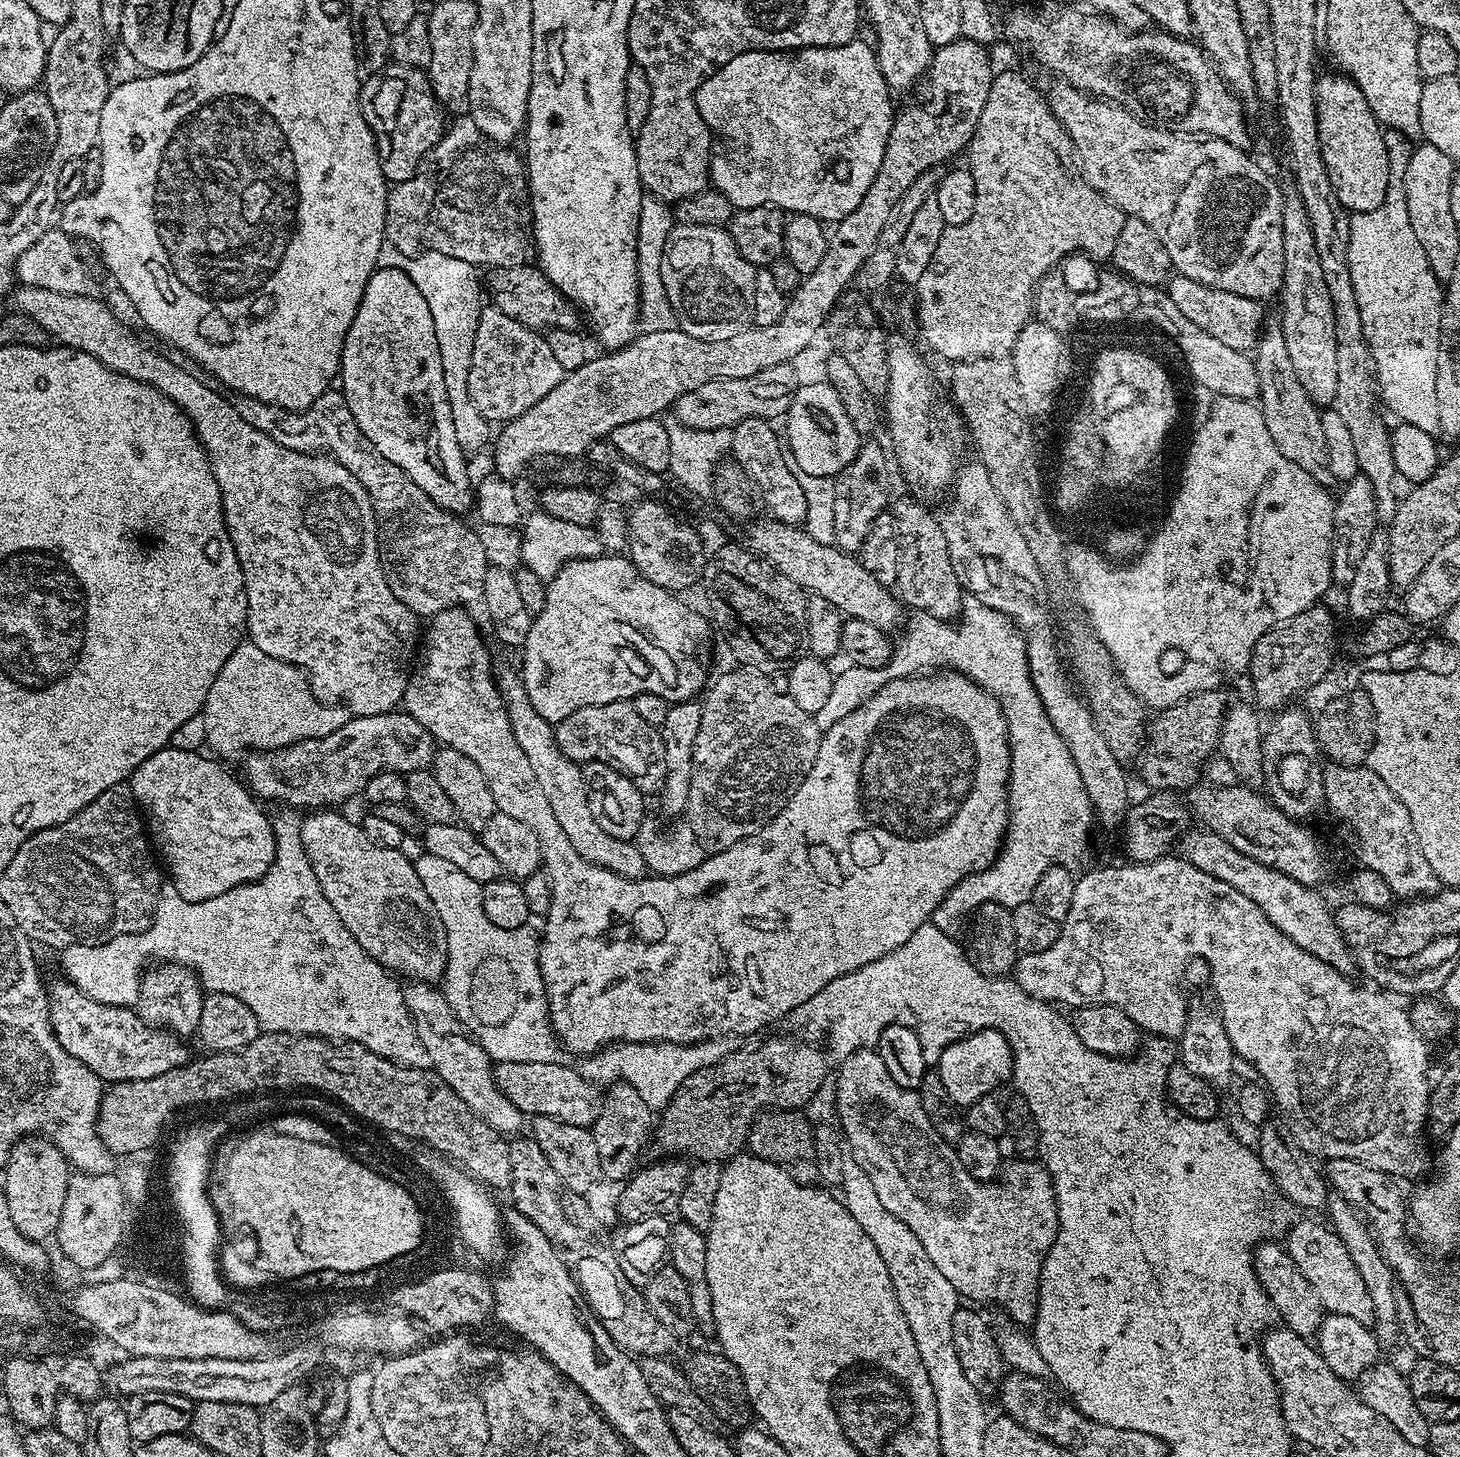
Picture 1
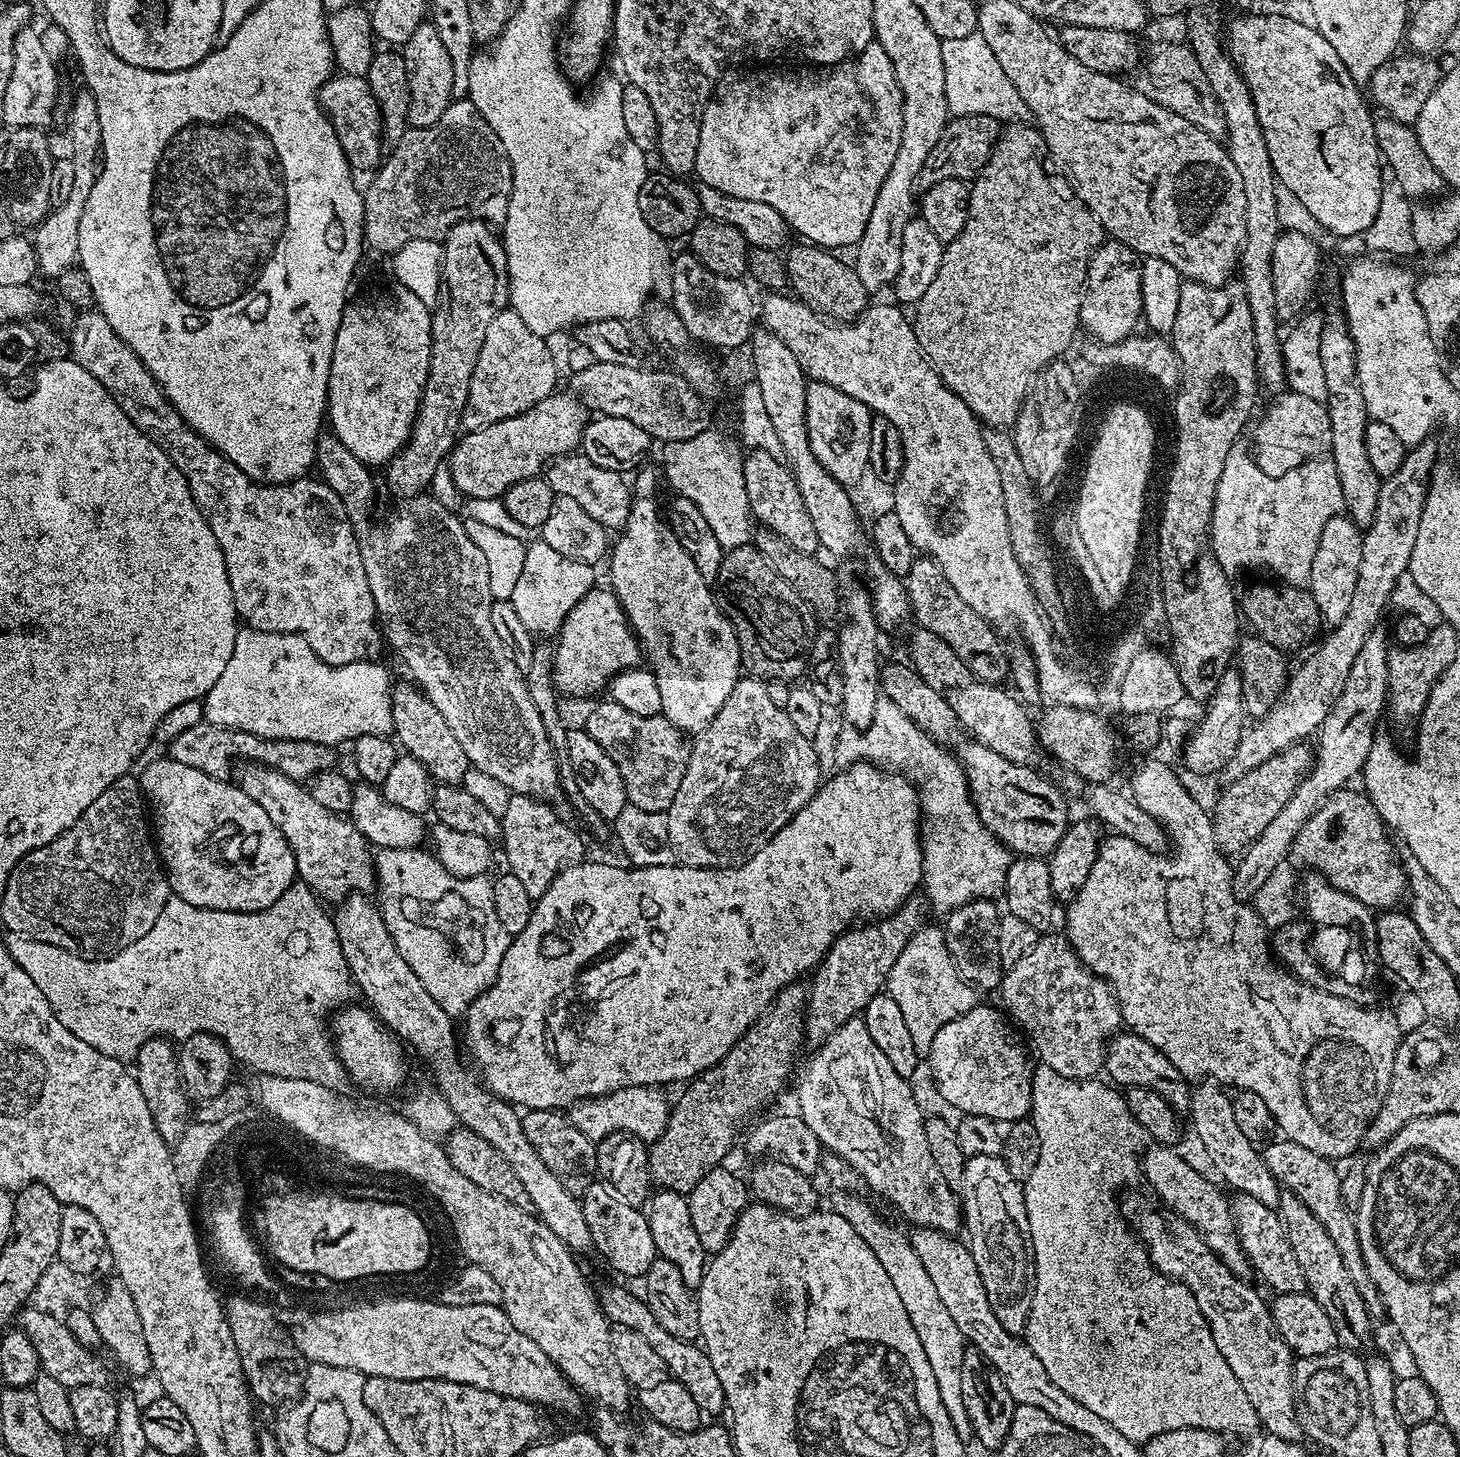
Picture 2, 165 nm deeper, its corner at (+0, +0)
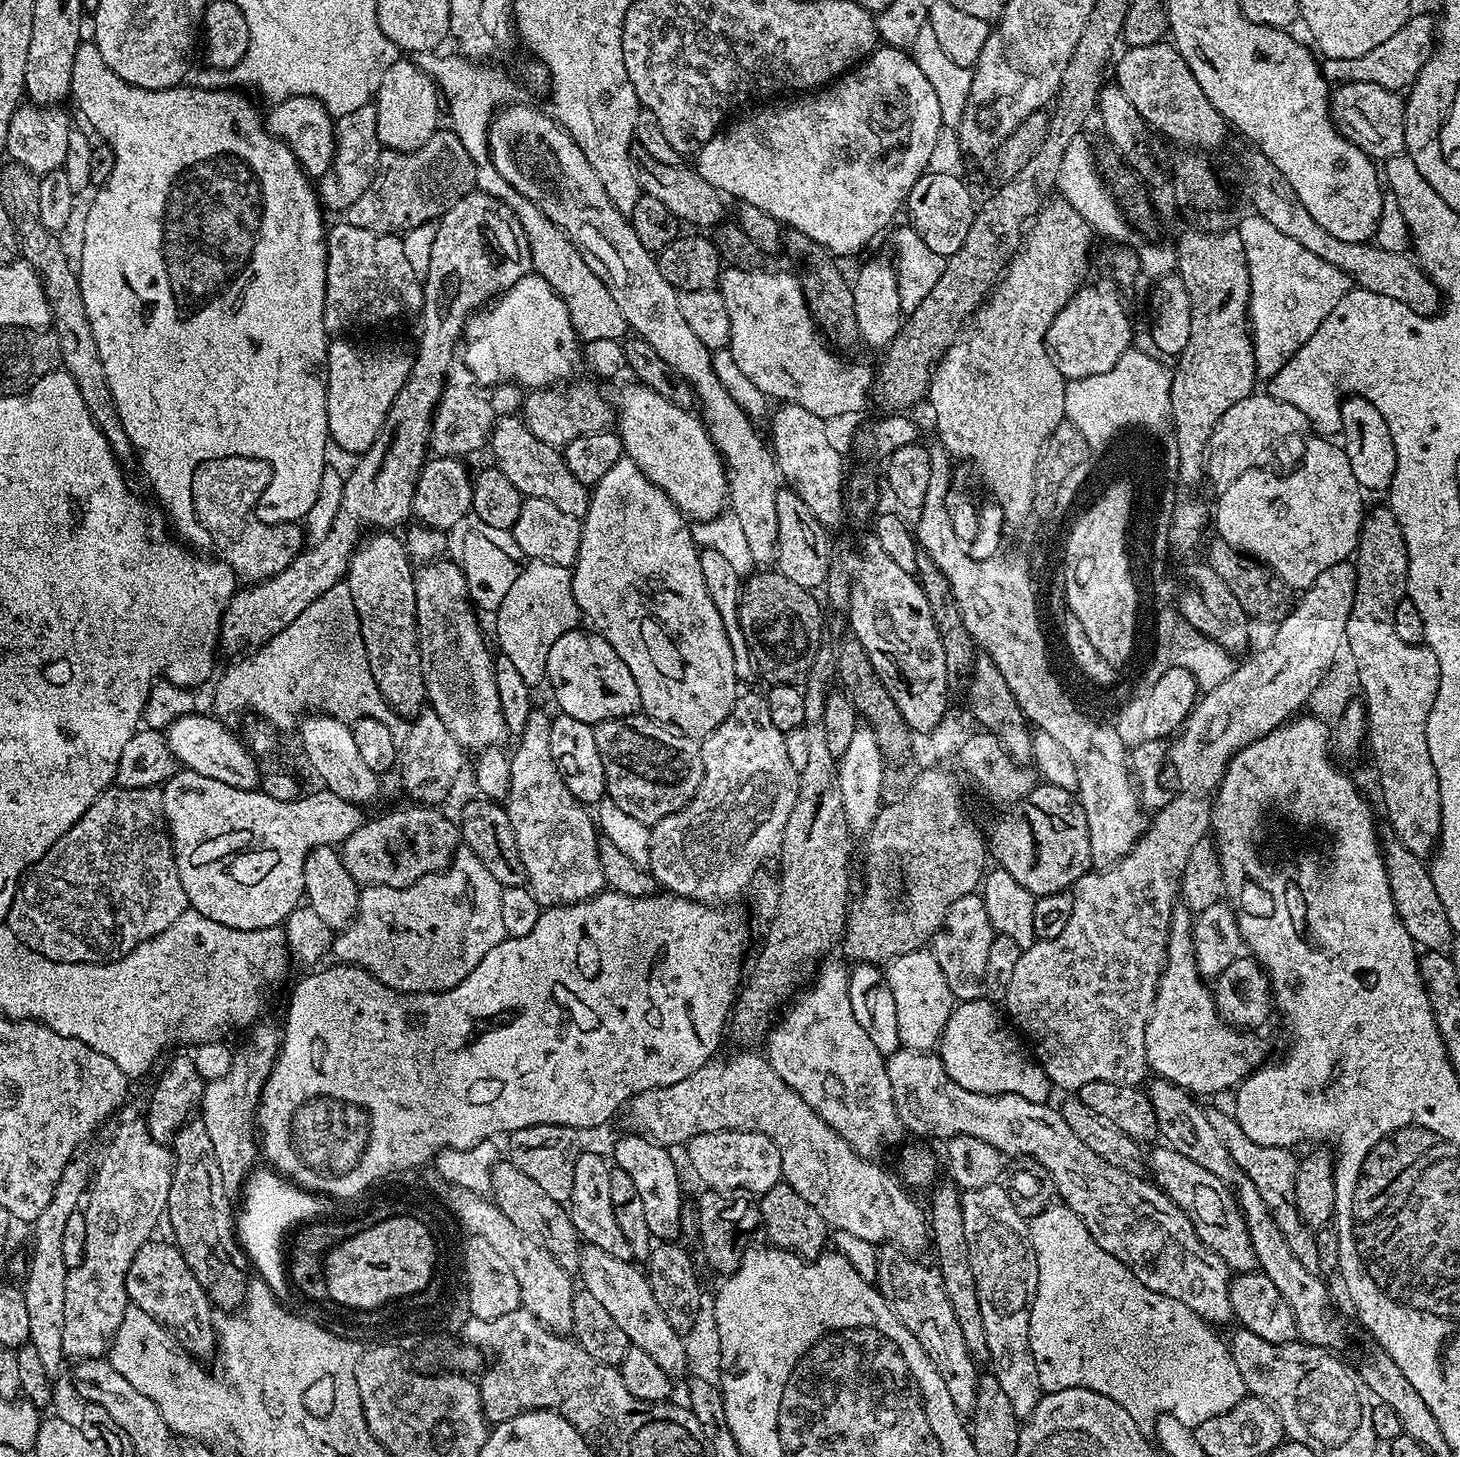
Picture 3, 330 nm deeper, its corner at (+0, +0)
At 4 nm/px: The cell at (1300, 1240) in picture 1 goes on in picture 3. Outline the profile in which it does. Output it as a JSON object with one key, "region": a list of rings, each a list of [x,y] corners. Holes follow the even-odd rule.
{"region":[[[1163,1147],[1154,1149],[1148,1156],[1151,1179],[1156,1187],[1188,1215],[1198,1238],[1202,1238],[1204,1245],[1214,1250],[1214,1254],[1222,1257],[1233,1273],[1257,1271],[1254,1246],[1250,1242],[1239,1199],[1229,1181],[1218,1178],[1218,1174],[1206,1170],[1206,1166],[1198,1166],[1198,1162],[1186,1158],[1186,1154],[1178,1154],[1176,1148]]]}

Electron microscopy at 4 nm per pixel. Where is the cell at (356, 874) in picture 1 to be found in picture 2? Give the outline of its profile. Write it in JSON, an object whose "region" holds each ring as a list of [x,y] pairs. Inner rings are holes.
{"region":[[[249,762],[242,767],[236,778],[238,787],[270,814],[270,822],[278,826],[294,854],[297,877],[321,901],[339,902],[349,894],[368,894],[377,887],[373,849],[351,819],[332,813],[314,800],[309,789],[277,769]]]}

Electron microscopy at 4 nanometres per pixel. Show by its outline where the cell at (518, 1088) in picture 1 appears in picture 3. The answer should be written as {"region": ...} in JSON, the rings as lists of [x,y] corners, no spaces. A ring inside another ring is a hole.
{"region":[[[736,1050],[733,1056],[725,1060],[710,1058],[701,1066],[694,1068],[690,1078],[682,1078],[682,1082],[653,1086],[650,1090],[642,1090],[632,1097],[626,1105],[626,1112],[632,1119],[637,1133],[643,1134],[658,1144],[687,1145],[692,1137],[701,1132],[718,1132],[724,1129],[738,1131],[761,1132],[768,1135],[777,1144],[781,1152],[781,1170],[783,1183],[790,1185],[833,1229],[850,1234],[858,1234],[858,1238],[866,1238],[866,1242],[877,1246],[885,1242],[894,1244],[909,1254],[920,1254],[930,1244],[930,1224],[926,1212],[919,1208],[902,1187],[901,1181],[894,1178],[884,1168],[879,1168],[875,1159],[860,1156],[845,1140],[833,1130],[815,1110],[798,1095],[793,1088],[786,1086],[782,1078],[773,1070],[763,1055],[756,1050]]]}

